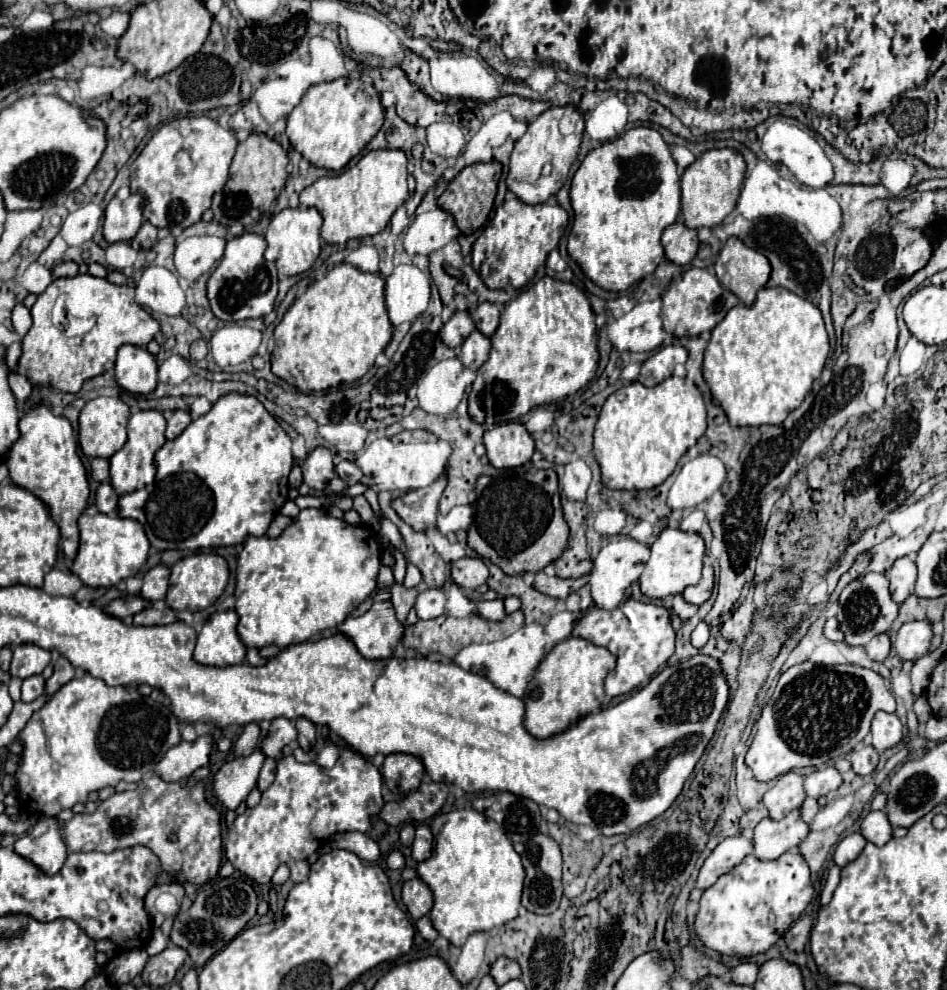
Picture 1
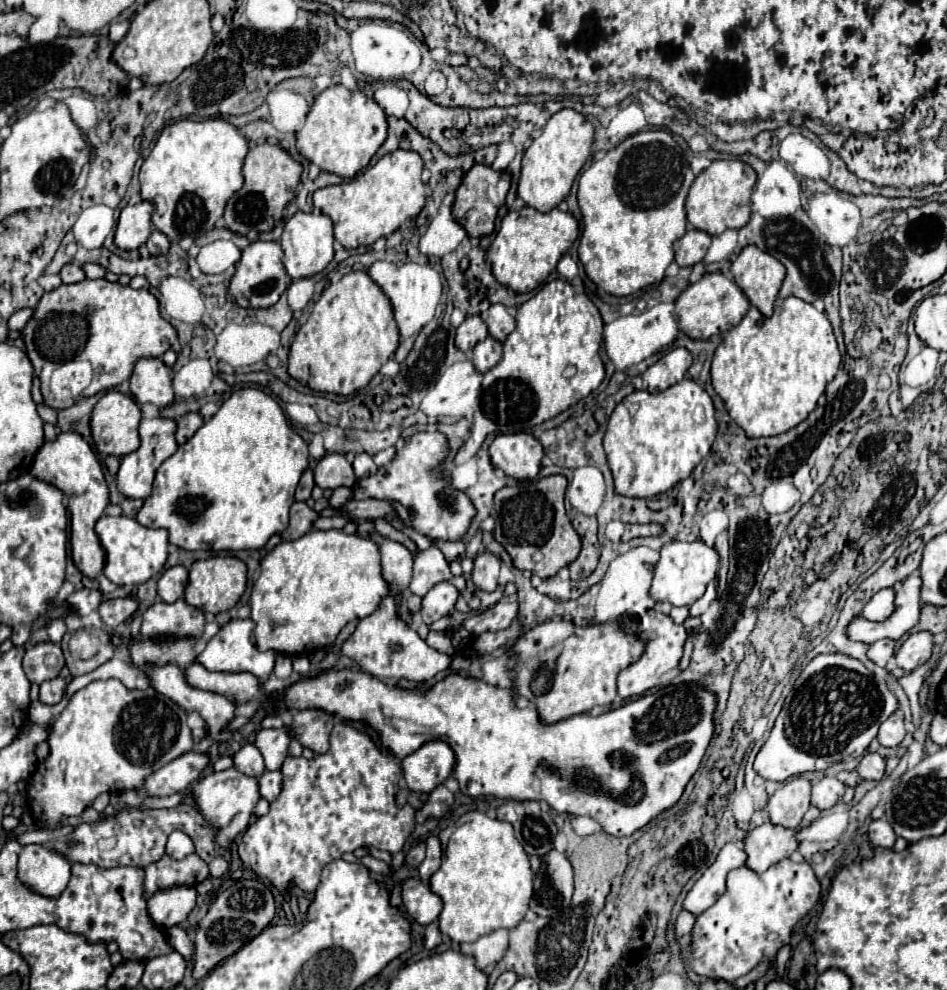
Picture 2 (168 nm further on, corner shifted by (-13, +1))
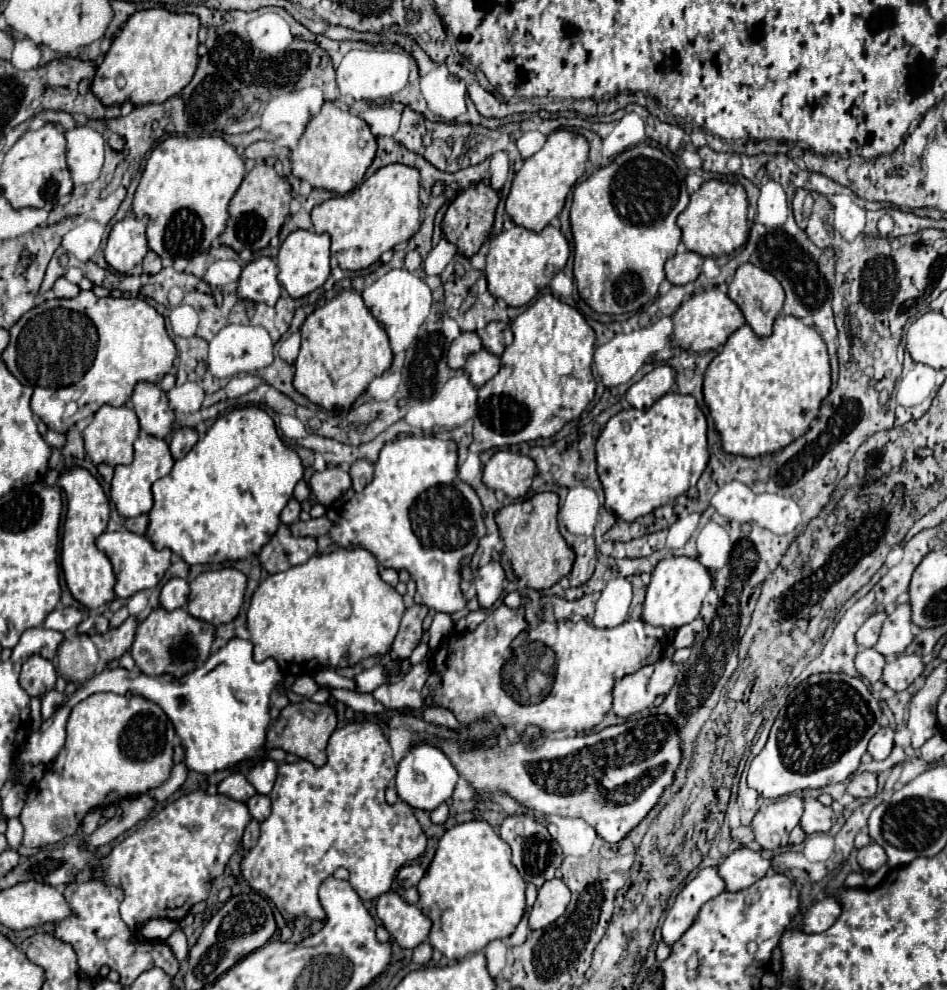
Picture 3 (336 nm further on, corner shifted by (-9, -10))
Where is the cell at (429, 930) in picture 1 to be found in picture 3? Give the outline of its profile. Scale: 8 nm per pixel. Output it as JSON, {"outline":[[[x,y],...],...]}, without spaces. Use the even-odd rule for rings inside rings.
{"outline":[[[422,942],[420,946],[414,948],[412,960],[414,960],[416,964],[426,964],[430,958],[432,958],[432,946],[430,946],[428,942]]]}

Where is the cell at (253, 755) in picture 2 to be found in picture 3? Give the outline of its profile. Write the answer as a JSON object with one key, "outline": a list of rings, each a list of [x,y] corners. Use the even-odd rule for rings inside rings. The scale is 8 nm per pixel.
{"outline":[[[234,772],[228,778],[224,778],[218,784],[218,792],[226,794],[226,796],[230,796],[234,800],[242,800],[242,802],[246,802],[250,796],[256,794],[254,786],[248,782],[248,778],[242,772]]]}

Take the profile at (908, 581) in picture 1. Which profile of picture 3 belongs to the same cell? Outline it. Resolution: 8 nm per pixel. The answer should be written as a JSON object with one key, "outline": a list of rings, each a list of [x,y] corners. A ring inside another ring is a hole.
{"outline":[[[898,604],[892,616],[886,618],[880,638],[876,642],[876,650],[884,656],[902,654],[912,642],[912,620],[910,620],[910,604]]]}

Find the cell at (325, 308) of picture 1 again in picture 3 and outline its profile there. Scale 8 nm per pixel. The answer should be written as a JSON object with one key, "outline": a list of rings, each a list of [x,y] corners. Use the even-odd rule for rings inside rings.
{"outline":[[[342,292],[316,308],[300,332],[302,348],[294,362],[294,388],[326,410],[348,410],[368,384],[392,364],[388,334],[366,308],[360,292]]]}

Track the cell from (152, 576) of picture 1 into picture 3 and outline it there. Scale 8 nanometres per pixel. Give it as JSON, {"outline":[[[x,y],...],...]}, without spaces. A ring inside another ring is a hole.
{"outline":[[[170,578],[160,592],[160,606],[166,610],[176,610],[188,602],[188,582],[184,578]]]}

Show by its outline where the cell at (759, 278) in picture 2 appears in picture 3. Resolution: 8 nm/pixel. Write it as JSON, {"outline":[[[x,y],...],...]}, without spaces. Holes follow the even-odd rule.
{"outline":[[[742,264],[736,270],[734,280],[728,286],[728,296],[738,304],[746,322],[756,332],[756,336],[770,336],[772,324],[774,324],[774,320],[780,314],[782,304],[784,304],[784,290],[778,284],[778,280],[774,276],[770,276],[770,272],[754,266],[754,264]]]}

